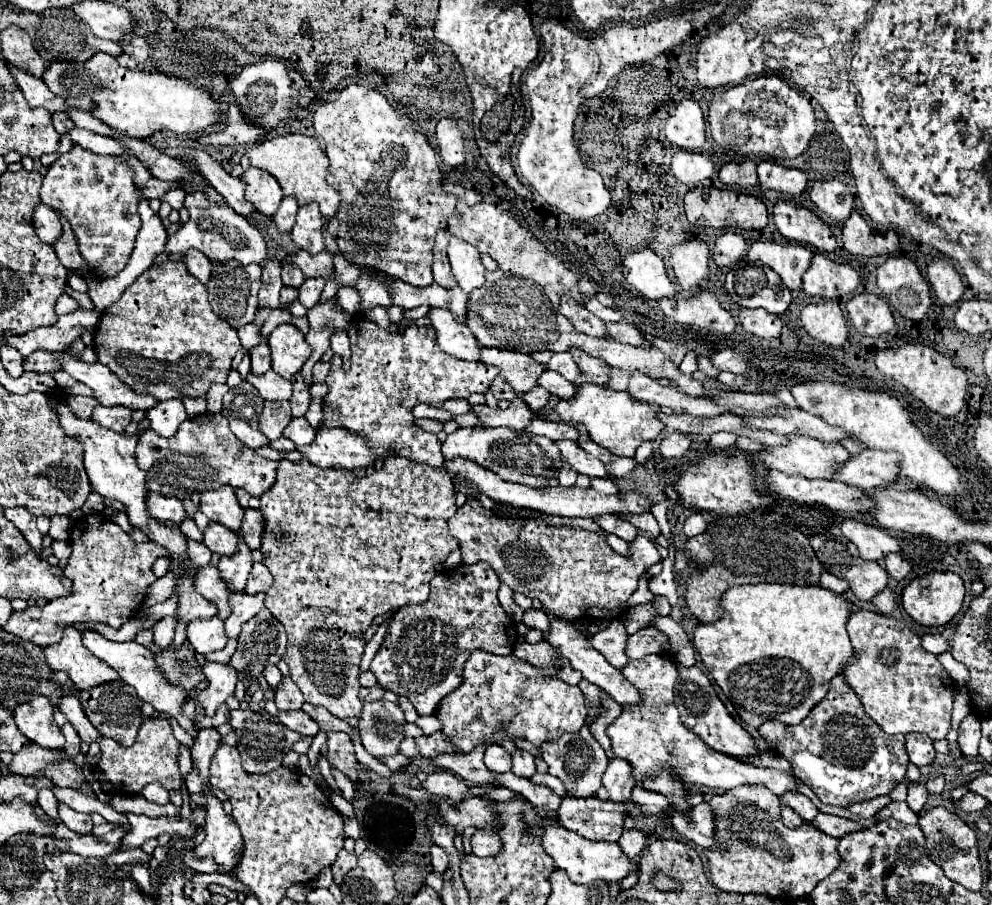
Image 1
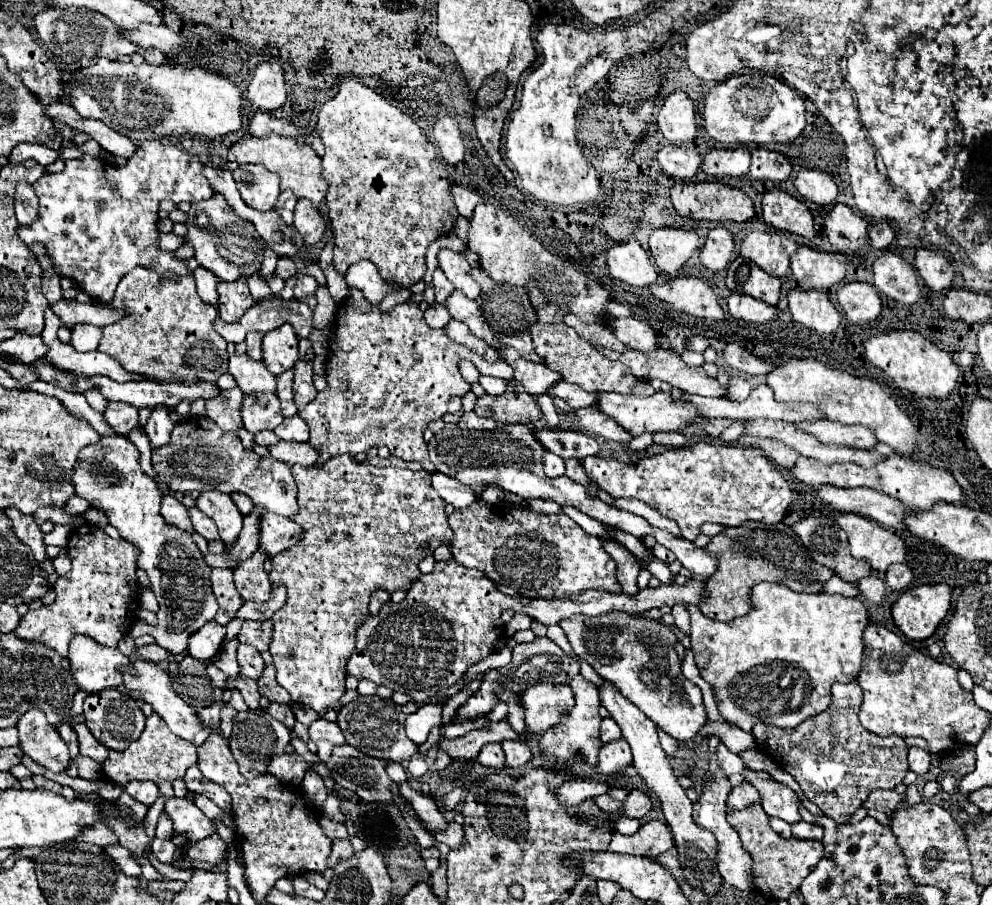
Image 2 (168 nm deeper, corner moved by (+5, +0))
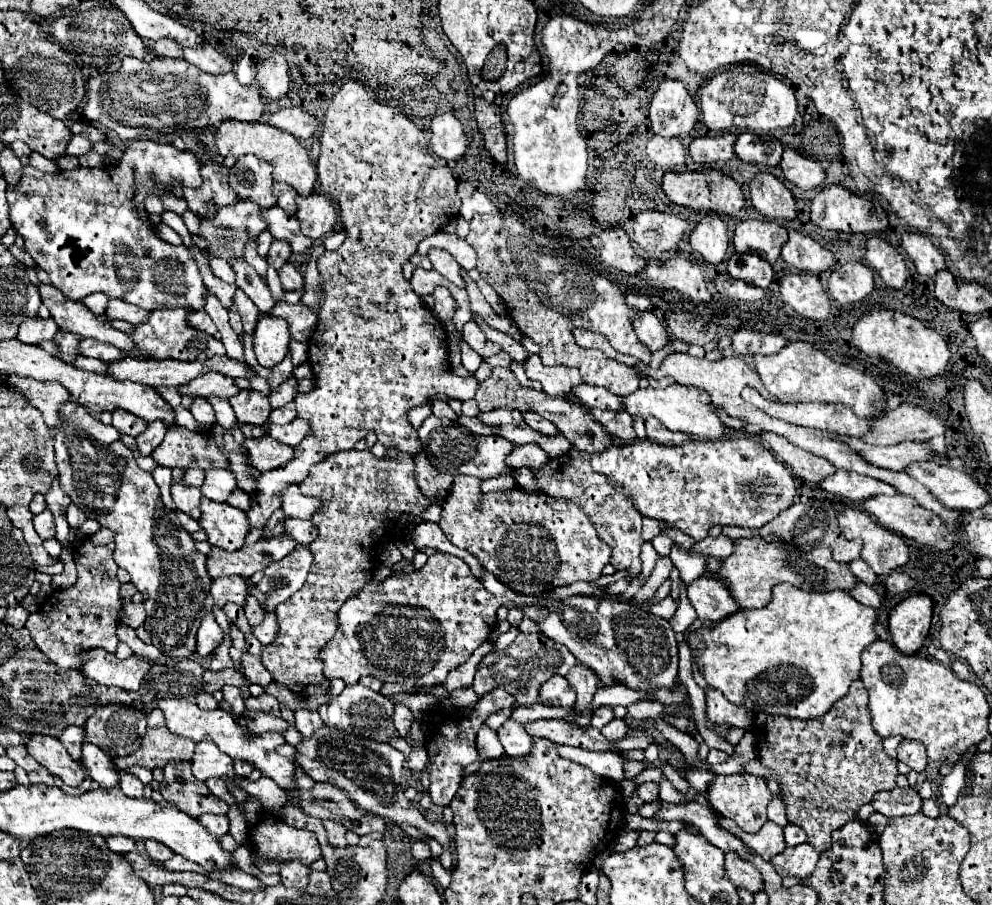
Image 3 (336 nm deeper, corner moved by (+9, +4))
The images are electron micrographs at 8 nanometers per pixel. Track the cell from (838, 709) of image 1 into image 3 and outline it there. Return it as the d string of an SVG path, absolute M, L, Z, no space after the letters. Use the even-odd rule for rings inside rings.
M854 681L846 697L842 697L830 711L818 719L790 719L786 715L766 715L756 713L754 721L754 735L756 735L756 753L760 763L772 771L774 779L780 785L782 799L786 803L786 817L792 825L798 825L806 831L808 843L816 847L816 851L830 849L830 835L832 831L842 829L848 821L856 819L856 811L872 803L878 791L890 791L896 787L896 759L890 759L882 751L882 737L872 729L870 709L868 709L868 691L862 681ZM802 729L806 731L804 737L798 739L798 731L802 737Z

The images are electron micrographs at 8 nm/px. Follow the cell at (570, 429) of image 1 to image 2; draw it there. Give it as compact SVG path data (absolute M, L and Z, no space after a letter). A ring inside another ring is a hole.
M594 407L578 409L574 427L570 427L570 431L588 431L604 441L618 441L618 443L626 443L632 439L628 431L624 431L618 423L614 423L614 419L610 419L608 415L600 413Z

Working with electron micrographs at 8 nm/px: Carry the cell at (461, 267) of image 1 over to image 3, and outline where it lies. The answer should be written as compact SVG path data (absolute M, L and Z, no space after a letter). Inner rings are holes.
M430 249L428 259L434 271L438 271L442 277L446 277L456 287L464 287L464 279L460 277L460 265L450 253L446 253L444 249Z

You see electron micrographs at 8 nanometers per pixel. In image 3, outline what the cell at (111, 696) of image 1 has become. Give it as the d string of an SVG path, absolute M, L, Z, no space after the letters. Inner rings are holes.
M110 703L86 721L86 741L94 743L110 757L126 757L142 745L146 715L134 707Z

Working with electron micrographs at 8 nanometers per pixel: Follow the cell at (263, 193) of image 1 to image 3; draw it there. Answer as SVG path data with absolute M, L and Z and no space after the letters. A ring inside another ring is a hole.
M254 155L242 157L230 169L228 179L242 201L254 201L262 209L270 209L276 205L276 197L272 195L274 179L270 163L260 161Z

